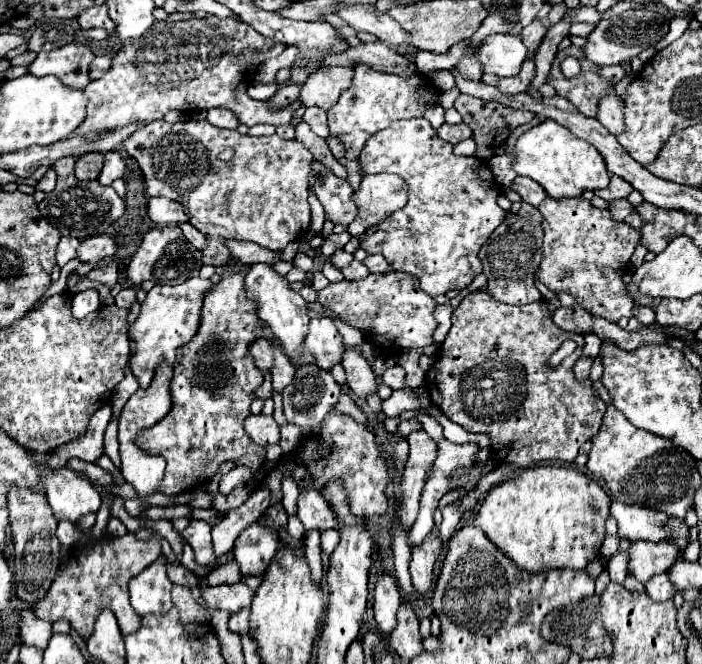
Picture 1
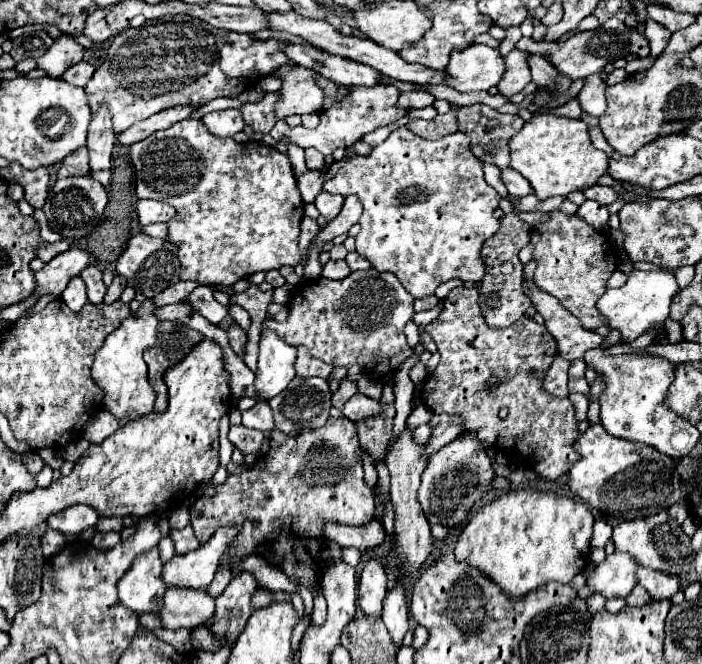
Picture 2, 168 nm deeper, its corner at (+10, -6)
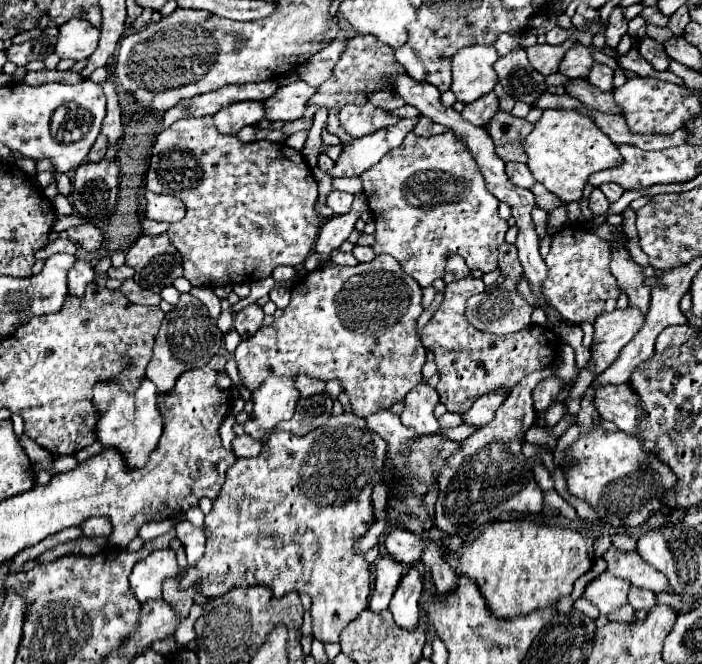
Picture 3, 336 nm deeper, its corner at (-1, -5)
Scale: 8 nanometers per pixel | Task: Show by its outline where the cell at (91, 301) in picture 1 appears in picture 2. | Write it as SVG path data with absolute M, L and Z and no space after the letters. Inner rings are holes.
M73 277L67 285L67 289L61 293L61 299L65 301L65 305L71 311L81 311L81 307L87 303L87 295L85 295L85 283L81 277Z

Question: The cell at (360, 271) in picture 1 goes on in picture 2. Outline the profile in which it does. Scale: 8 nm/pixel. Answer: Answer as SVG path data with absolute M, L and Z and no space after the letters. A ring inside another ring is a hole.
M327 261L327 265L323 267L323 277L327 277L327 279L343 279L343 277L347 277L351 273L351 269L349 269L349 265L347 265L347 261Z

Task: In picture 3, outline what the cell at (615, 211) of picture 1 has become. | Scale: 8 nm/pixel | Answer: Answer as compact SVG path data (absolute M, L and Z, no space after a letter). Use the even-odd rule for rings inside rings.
M594 188L592 194L590 194L590 210L592 210L592 214L606 214L608 208L610 208L610 202L606 200L606 196L598 188Z

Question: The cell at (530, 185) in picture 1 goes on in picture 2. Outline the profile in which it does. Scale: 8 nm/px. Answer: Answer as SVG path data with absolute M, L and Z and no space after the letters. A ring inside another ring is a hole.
M511 167L501 169L501 181L505 183L507 191L509 191L513 197L525 197L525 195L533 193L531 183L529 183L521 173L517 173L517 171L511 169Z

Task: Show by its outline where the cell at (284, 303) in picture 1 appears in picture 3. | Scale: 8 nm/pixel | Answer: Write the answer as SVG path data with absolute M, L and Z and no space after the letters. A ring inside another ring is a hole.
M270 376L252 392L254 414L244 424L244 432L262 442L268 430L292 416L298 398L300 392L296 390L294 376Z

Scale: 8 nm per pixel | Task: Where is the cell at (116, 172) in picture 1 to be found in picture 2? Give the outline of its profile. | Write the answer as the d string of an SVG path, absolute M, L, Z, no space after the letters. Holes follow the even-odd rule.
M101 105L97 113L93 113L89 135L87 135L87 149L91 157L91 169L109 169L111 167L111 149L115 143L113 123L109 117L109 109Z

